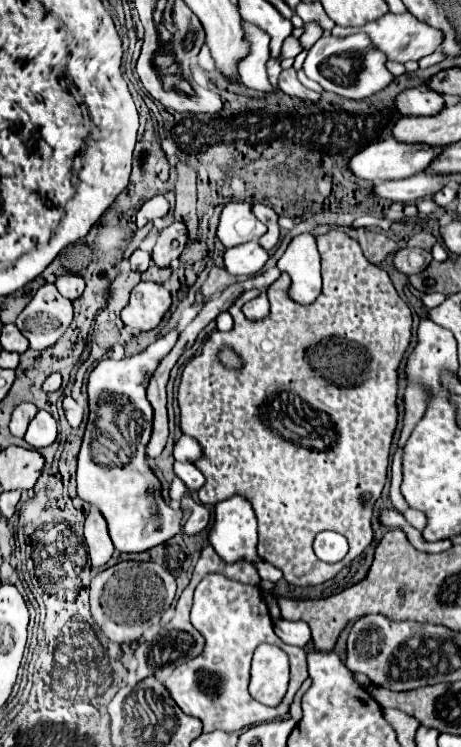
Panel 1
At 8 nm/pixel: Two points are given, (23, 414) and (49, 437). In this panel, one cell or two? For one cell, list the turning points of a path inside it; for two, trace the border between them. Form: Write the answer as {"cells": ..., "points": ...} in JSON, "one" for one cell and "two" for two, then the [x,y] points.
{"cells":"two","points":[[24,439],[27,428],[29,427],[29,422],[31,422],[31,420],[33,420],[33,418],[36,416],[36,413],[38,412],[39,408]]}

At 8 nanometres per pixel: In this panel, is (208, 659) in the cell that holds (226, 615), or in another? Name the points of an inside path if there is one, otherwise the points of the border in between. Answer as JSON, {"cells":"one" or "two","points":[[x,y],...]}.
{"cells":"one","points":[[220,637]]}

